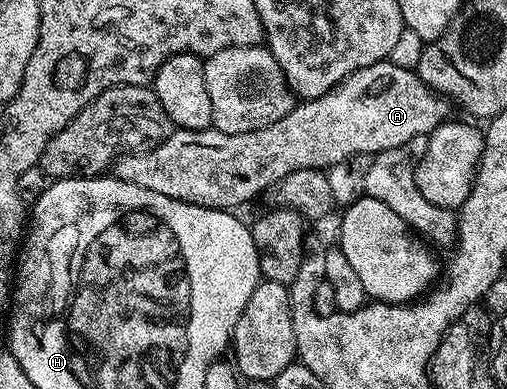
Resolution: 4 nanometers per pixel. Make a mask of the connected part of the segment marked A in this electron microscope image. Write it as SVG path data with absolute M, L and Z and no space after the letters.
M391 60L385 62L377 62L371 66L357 70L354 74L349 74L341 84L329 90L324 96L319 98L311 98L303 101L301 104L295 105L288 116L284 116L280 120L276 120L272 124L268 124L259 130L252 132L240 132L239 134L225 134L216 129L209 130L180 130L175 129L168 136L168 140L164 140L164 144L160 144L151 150L141 150L138 154L123 154L113 163L113 177L120 179L121 182L131 182L140 188L148 188L148 192L160 192L160 196L168 196L172 200L180 200L188 204L196 204L204 208L212 208L213 210L229 210L233 211L234 206L242 206L245 202L250 202L257 196L261 190L269 191L277 186L278 181L284 176L288 176L297 170L321 170L325 171L331 166L335 166L337 162L345 162L347 160L357 159L359 156L375 156L381 153L382 150L396 149L405 147L410 144L413 138L421 139L423 136L429 136L431 132L438 127L441 122L447 121L451 117L451 103L445 97L431 90L418 78L417 73L408 67L398 67Z

